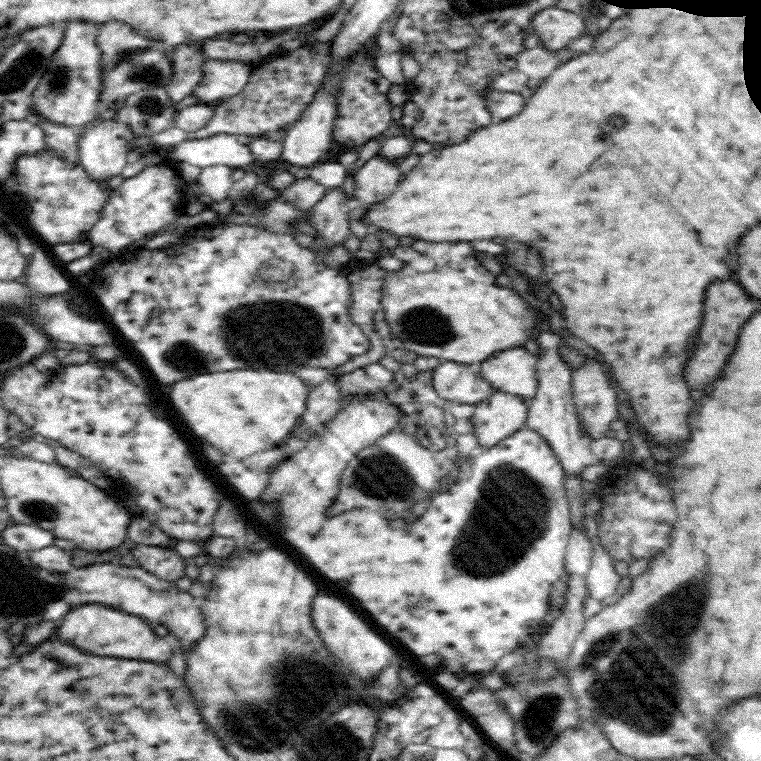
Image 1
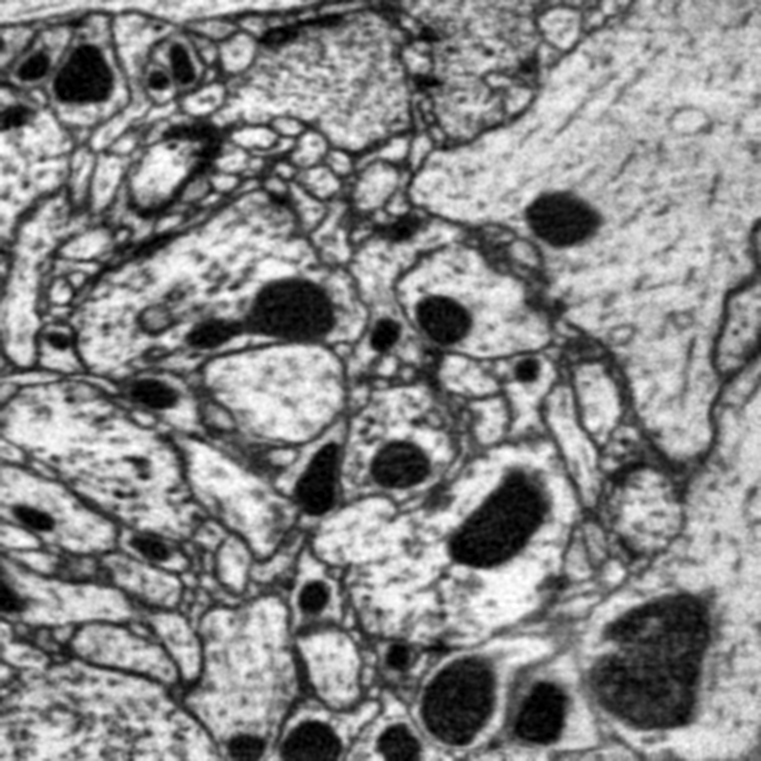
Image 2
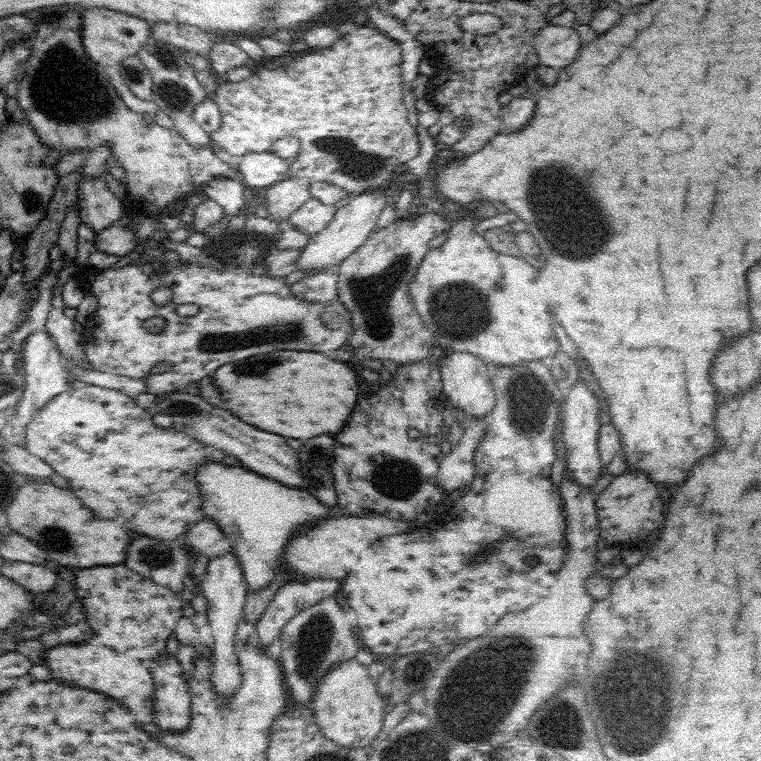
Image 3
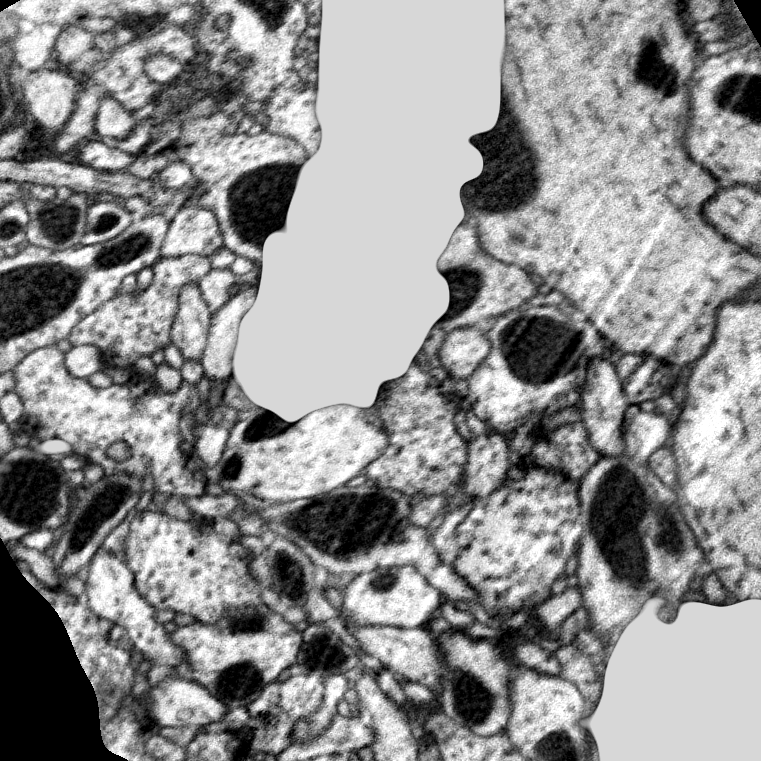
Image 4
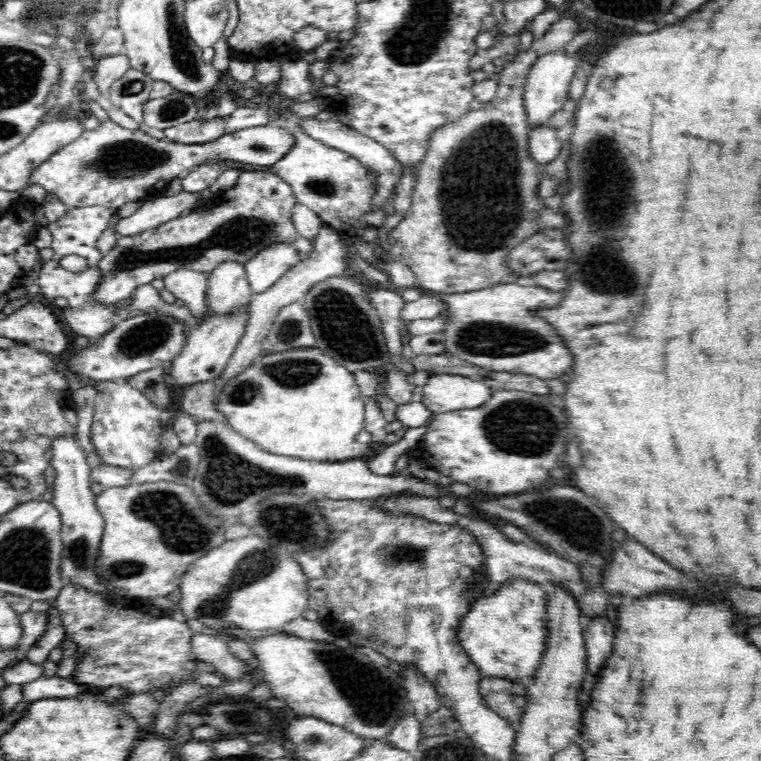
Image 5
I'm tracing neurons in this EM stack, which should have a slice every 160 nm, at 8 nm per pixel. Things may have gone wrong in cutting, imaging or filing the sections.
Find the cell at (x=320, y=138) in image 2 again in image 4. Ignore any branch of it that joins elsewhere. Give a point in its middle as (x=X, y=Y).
(x=190, y=333)

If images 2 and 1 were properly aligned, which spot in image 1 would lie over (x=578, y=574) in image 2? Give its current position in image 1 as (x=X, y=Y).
(x=569, y=584)

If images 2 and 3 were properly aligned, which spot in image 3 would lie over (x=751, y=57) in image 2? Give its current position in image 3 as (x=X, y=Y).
(x=742, y=72)

